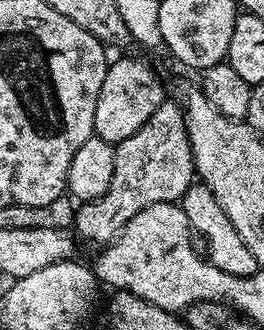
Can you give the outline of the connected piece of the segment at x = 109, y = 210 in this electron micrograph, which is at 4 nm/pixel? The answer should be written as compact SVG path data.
M179 103L160 104L134 135L115 145L115 150L114 178L110 178L110 190L106 190L102 198L83 201L76 209L75 235L95 246L109 244L122 226L138 214L138 210L146 210L146 206L154 206L158 202L175 204L183 201L196 176L188 127Z

